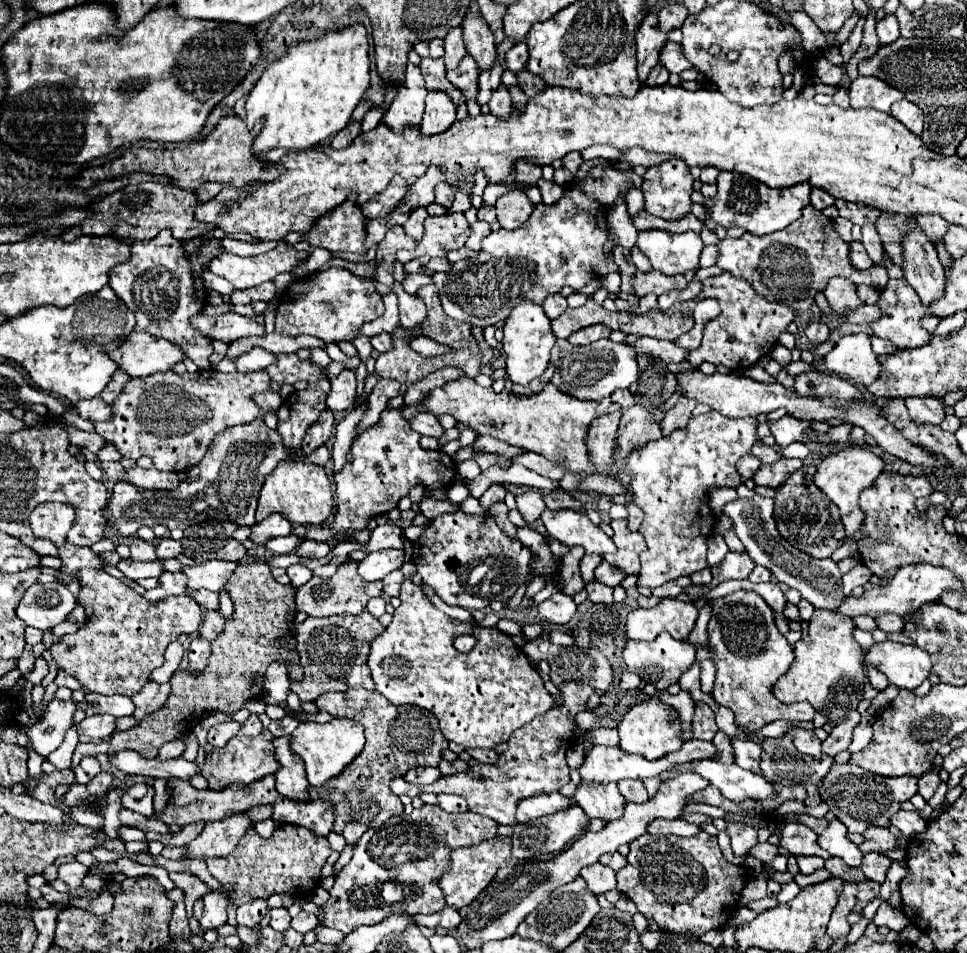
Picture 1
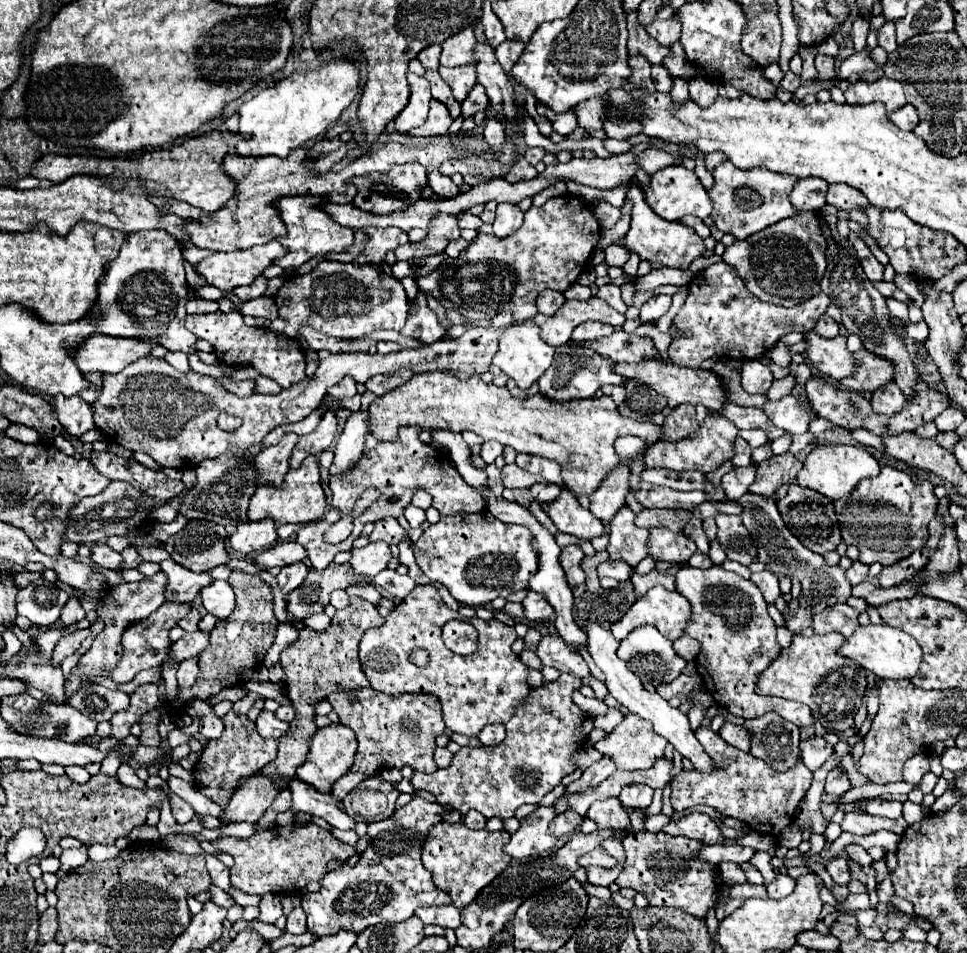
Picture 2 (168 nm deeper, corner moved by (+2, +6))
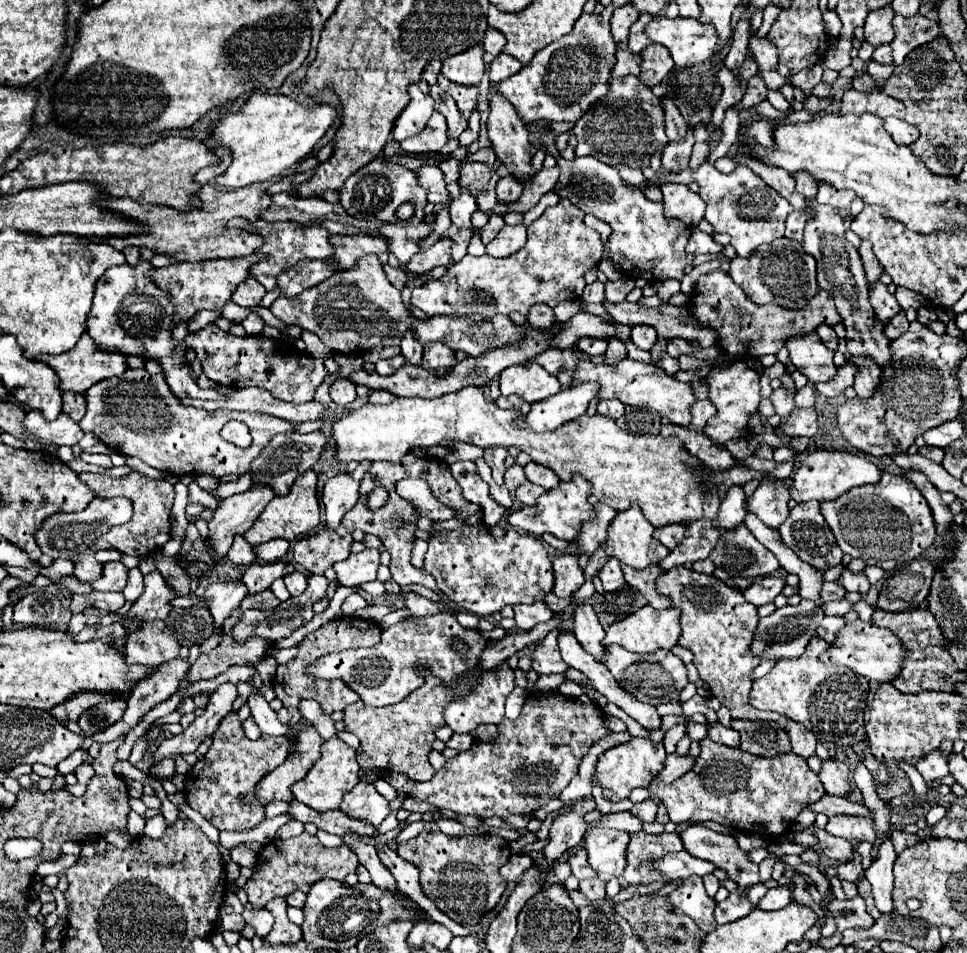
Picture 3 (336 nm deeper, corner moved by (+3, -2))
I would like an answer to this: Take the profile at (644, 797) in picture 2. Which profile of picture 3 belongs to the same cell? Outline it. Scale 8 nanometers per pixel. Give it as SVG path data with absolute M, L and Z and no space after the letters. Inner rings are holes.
M647 799L647 801L635 803L633 809L631 809L631 813L635 817L639 817L643 823L653 823L655 821L655 815L657 815L657 805L651 799Z

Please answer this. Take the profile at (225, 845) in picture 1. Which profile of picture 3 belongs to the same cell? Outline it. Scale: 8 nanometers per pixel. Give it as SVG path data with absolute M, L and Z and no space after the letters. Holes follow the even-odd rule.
M307 725L295 735L295 743L289 749L289 755L283 765L267 773L257 783L257 799L267 805L273 799L275 801L293 801L291 785L297 783L307 775L307 771L313 767L313 763L321 755L323 739L319 737L317 729L313 725Z

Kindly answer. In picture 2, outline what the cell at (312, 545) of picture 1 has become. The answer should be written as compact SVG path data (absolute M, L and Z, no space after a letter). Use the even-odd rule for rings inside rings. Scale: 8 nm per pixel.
M282 541L270 549L264 549L262 553L258 553L254 557L254 563L258 563L258 567L268 569L268 567L284 567L296 561L304 561L308 557L306 549L302 549L302 545L298 545L296 541Z

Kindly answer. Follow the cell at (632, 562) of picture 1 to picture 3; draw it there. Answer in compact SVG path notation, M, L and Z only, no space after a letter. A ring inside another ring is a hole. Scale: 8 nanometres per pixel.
M637 505L627 511L617 513L613 525L609 527L609 537L605 541L607 555L627 563L635 569L645 569L667 557L669 549L655 541L655 527L645 521L645 515Z

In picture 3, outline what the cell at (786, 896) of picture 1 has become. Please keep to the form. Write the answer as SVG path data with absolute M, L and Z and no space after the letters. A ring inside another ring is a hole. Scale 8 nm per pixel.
M779 885L779 887L767 891L767 895L757 903L757 909L761 909L761 911L775 911L775 909L785 907L789 901L791 901L789 887L781 887Z

